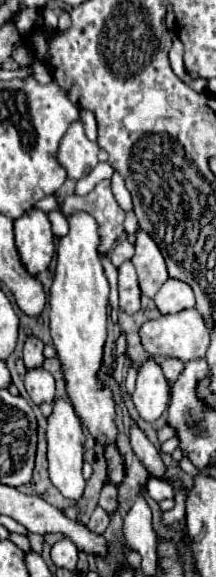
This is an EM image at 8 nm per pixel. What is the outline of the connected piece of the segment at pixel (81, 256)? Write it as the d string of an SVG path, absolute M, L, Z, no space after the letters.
M74 212L66 216L68 220L68 234L58 240L58 258L56 258L56 272L54 272L54 282L50 286L50 332L54 340L56 354L62 362L64 378L66 378L66 388L70 394L70 400L76 408L76 414L80 420L86 424L86 428L92 432L92 436L104 444L106 458L108 458L108 472L114 484L120 484L124 480L124 464L120 460L120 454L116 450L116 426L114 426L114 400L110 390L102 388L100 382L96 380L98 368L102 364L102 348L106 342L106 308L108 308L108 280L104 276L104 268L98 258L98 224L88 212Z

